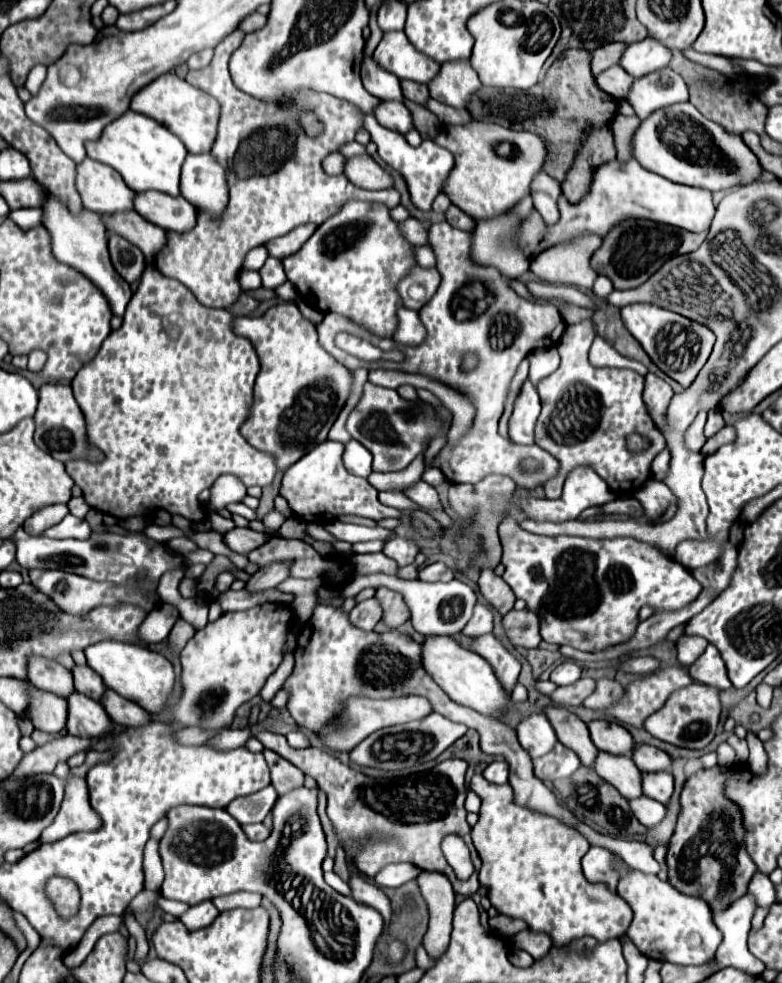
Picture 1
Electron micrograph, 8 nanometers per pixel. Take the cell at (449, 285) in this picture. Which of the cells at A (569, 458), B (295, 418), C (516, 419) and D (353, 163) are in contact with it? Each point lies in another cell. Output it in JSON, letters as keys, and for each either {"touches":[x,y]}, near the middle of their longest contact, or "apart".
{"A":{"touches":[550,455]},"B":{"touches":[328,352]},"C":{"touches":[520,443]},"D":"apart"}

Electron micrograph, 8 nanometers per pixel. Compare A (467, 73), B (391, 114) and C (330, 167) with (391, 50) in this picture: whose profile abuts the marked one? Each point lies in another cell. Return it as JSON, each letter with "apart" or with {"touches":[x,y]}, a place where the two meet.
{"A":{"touches":[435,75]},"B":"apart","C":"apart"}

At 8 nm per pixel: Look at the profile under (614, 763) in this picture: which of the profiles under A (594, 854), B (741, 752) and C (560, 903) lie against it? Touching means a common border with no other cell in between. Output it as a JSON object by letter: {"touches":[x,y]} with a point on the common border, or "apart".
{"A":"apart","B":"apart","C":"apart"}

